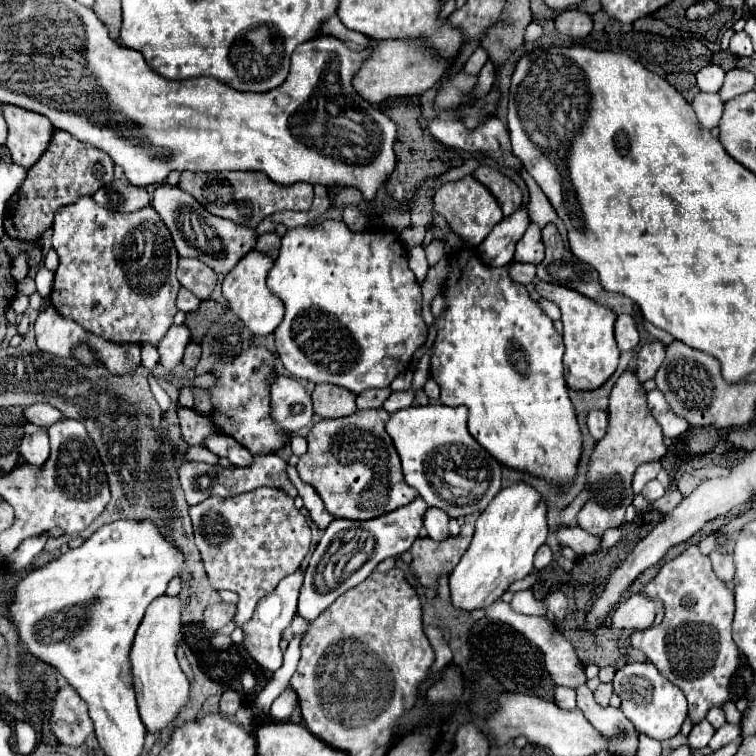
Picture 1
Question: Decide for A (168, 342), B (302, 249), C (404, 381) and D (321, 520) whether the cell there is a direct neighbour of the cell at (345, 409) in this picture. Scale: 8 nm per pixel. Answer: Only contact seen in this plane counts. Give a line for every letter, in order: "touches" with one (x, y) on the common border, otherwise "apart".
A: apart
B: touches (338, 385)
C: apart
D: apart

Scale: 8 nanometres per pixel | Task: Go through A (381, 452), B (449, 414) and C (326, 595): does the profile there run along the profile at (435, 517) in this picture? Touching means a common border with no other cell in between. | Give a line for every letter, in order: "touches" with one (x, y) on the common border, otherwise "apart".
A: apart
B: touches (442, 509)
C: touches (424, 516)

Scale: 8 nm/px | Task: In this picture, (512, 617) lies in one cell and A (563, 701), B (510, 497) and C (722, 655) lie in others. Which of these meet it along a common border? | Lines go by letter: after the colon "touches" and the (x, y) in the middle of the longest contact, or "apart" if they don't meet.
A: touches (565, 685)
B: touches (492, 602)
C: apart

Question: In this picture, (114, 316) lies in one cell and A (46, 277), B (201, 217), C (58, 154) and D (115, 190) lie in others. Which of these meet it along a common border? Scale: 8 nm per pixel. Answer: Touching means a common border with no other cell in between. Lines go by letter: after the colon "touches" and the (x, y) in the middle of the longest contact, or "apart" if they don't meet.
A: touches (52, 284)
B: touches (167, 228)
C: touches (66, 204)
D: touches (116, 210)

